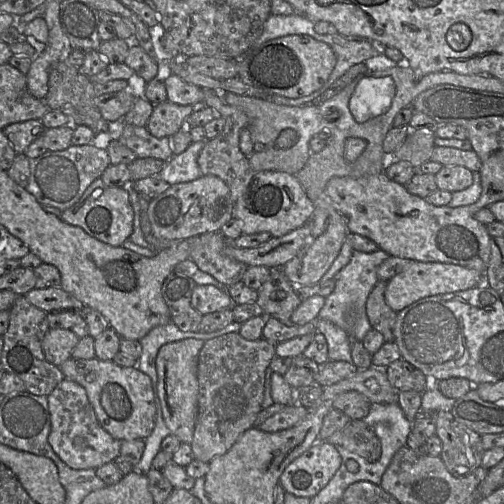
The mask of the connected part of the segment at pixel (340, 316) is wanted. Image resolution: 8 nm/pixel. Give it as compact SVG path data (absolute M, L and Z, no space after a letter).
M383 250L372 253L353 251L349 263L333 278L336 286L326 297L326 302L319 313L321 319L346 331L353 340L362 340L372 329L366 312L366 302L369 294L378 282L377 268L389 255Z

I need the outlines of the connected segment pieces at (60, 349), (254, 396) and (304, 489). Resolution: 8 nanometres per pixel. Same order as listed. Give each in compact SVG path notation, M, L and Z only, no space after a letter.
M48 329L42 340L46 360L60 366L72 357L72 351L79 340L80 338L70 329Z
M238 332L205 341L198 358L198 409L193 440L194 459L209 463L231 449L242 434L255 426L262 410L265 376L276 356L276 344L265 340L247 340Z
M318 440L291 462L279 479L286 493L313 499L331 480L343 463L334 445Z

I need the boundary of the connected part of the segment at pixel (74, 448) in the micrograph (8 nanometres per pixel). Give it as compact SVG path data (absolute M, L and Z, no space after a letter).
M65 378L47 396L47 400L51 420L48 442L70 468L97 469L120 456L121 441L113 438L99 424L84 387Z

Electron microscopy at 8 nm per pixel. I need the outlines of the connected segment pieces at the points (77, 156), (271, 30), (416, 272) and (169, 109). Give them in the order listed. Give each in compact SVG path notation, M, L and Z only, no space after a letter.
M89 144L71 145L60 151L47 151L37 158L30 159L29 165L30 175L25 189L41 205L52 206L63 211L77 203L90 184L99 179L111 164L104 148Z
M294 12L291 15L270 14L261 33L248 48L257 48L264 42L293 34L318 34L314 29L314 21L301 13Z
M413 261L403 271L386 282L384 296L389 307L395 312L399 312L422 298L464 291L480 284L483 284L483 276L474 269L450 263Z
M170 101L157 104L154 106L146 128L157 138L171 138L185 127L188 116L195 109L192 105L181 105Z

